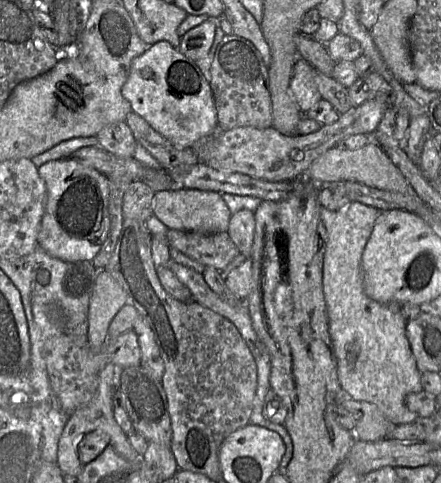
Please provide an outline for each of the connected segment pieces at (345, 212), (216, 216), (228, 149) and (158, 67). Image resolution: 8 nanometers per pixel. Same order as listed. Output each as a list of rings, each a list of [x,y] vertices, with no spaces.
[[[354,201],[339,210],[320,208],[320,218],[327,233],[322,286],[328,332],[336,356],[341,389],[357,401],[373,403],[391,423],[400,425],[417,421],[417,414],[406,407],[404,398],[409,393],[422,391],[423,387],[405,333],[406,322],[400,313],[400,304],[379,303],[370,299],[364,292],[361,258],[379,214],[380,210],[377,208]]]
[[[180,189],[156,192],[153,215],[169,229],[216,234],[227,232],[232,213],[219,192]]]
[[[367,99],[357,107],[341,114],[332,124],[322,125],[311,134],[285,136],[275,128],[237,127],[219,135],[210,153],[207,166],[228,173],[240,173],[269,182],[294,181],[302,177],[310,164],[337,142],[355,134],[372,136],[380,123],[386,106]]]
[[[159,41],[130,64],[122,96],[131,104],[132,111],[142,117],[155,131],[180,148],[191,148],[198,139],[209,135],[218,126],[217,110],[210,83],[195,62],[166,41]]]

